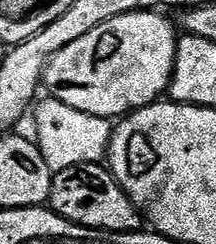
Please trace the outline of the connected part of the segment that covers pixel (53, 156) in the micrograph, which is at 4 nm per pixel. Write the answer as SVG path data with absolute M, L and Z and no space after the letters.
M51 97L37 104L36 111L36 143L45 157L49 169L54 174L68 167L80 166L92 162L101 164L109 154L113 124L106 117L88 115L86 112L77 111L74 107Z

